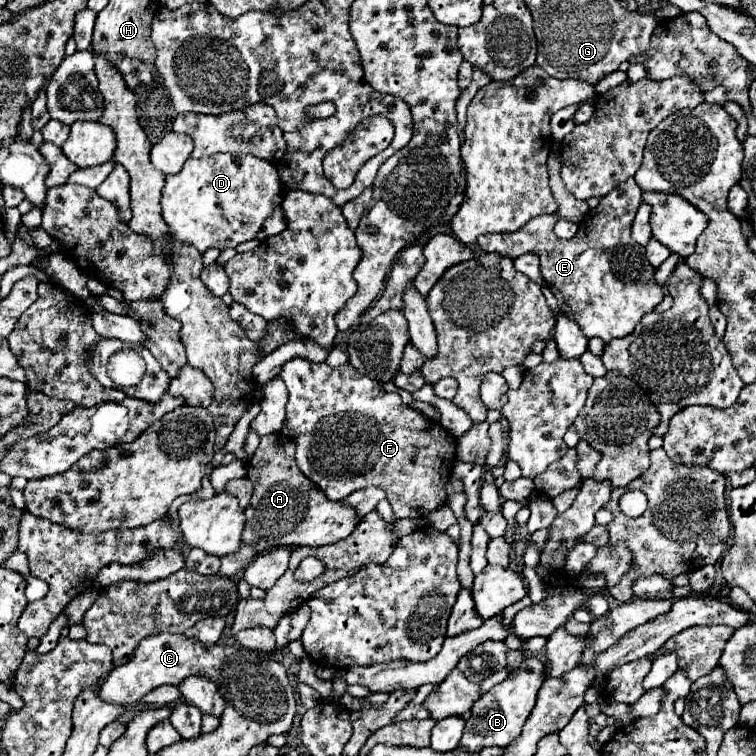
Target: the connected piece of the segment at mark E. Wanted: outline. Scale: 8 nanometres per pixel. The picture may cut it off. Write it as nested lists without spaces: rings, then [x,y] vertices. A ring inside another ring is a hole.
[[[630,178],[614,188],[600,204],[586,214],[578,224],[572,240],[562,240],[554,234],[556,216],[536,216],[526,226],[510,234],[484,234],[478,244],[484,252],[518,258],[526,252],[540,256],[542,276],[558,300],[560,312],[566,312],[588,338],[602,338],[610,342],[624,338],[634,330],[646,312],[652,312],[664,298],[662,286],[654,280],[654,266],[646,260],[644,246],[630,236],[632,220],[642,202],[642,190]]]

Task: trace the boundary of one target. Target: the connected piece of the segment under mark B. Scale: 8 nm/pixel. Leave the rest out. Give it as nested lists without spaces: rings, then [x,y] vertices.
[[[534,656],[526,658],[512,676],[508,676],[504,682],[492,686],[486,694],[482,694],[474,702],[472,718],[466,722],[460,744],[468,752],[478,752],[484,746],[506,748],[522,732],[522,726],[528,720],[528,716],[536,704],[536,694],[538,694],[538,688],[542,686],[544,678],[546,678],[546,664]]]

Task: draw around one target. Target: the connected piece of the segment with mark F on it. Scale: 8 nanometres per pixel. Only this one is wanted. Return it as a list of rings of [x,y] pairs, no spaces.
[[[292,358],[288,360],[284,366],[282,366],[282,380],[286,382],[288,386],[288,392],[290,392],[290,398],[288,398],[288,404],[286,404],[286,426],[290,426],[292,430],[292,438],[296,442],[296,460],[298,460],[298,468],[304,472],[304,476],[308,476],[318,488],[322,488],[322,492],[330,498],[330,500],[342,500],[346,498],[350,492],[356,492],[360,488],[366,488],[366,486],[380,486],[384,492],[386,492],[386,498],[394,510],[394,516],[400,520],[400,518],[424,518],[426,514],[438,510],[440,506],[446,504],[446,482],[450,480],[450,474],[452,474],[452,468],[454,468],[454,462],[456,462],[456,438],[450,436],[442,424],[438,420],[432,420],[432,418],[426,418],[422,416],[420,412],[412,410],[408,404],[402,402],[402,398],[394,392],[386,392],[378,382],[370,380],[368,376],[362,376],[358,372],[354,372],[354,366],[350,362],[338,366],[338,368],[330,368],[326,362],[322,364],[316,364],[316,362],[310,362],[310,360],[304,360],[304,358]]]

